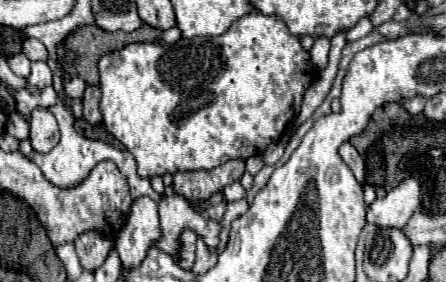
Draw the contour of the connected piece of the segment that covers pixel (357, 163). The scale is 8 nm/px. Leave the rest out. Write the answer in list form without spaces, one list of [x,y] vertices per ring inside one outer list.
[[[345,141],[345,143],[339,147],[339,155],[341,155],[341,159],[349,165],[349,169],[351,169],[353,175],[355,175],[355,179],[363,184],[365,182],[366,165],[364,158],[357,153],[357,149],[355,149],[349,141]]]

